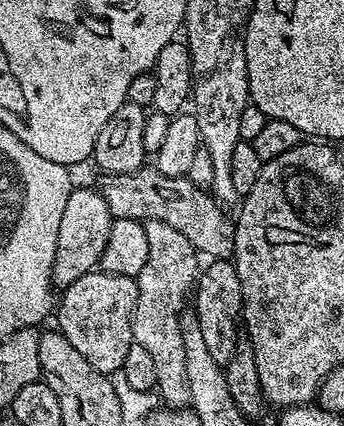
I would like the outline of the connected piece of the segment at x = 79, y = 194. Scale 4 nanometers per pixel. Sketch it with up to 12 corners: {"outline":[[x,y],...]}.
{"outline":[[71,190],[51,270],[65,288],[99,267],[112,218],[102,190]]}

